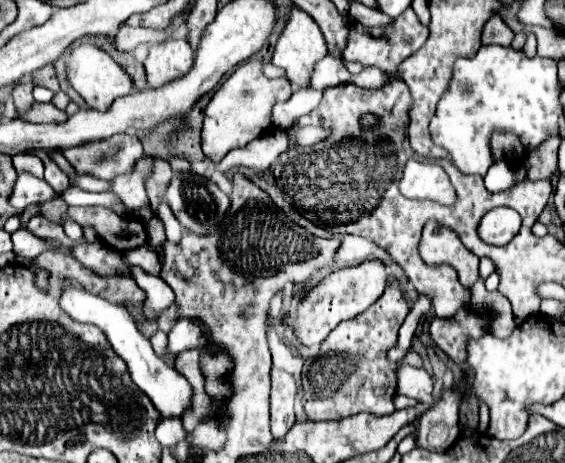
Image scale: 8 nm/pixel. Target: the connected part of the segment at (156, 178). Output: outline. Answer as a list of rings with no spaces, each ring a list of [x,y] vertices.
[[[154,157],[152,161],[154,161],[154,165],[152,165],[154,169],[152,169],[152,175],[146,179],[146,193],[148,193],[152,209],[156,209],[160,193],[166,189],[168,181],[172,179],[172,169],[170,169],[170,165],[168,165],[166,159]]]

